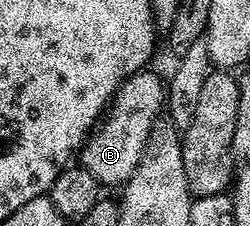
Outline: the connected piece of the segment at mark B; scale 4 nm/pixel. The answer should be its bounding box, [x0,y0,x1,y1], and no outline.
[80,68,164,187]

